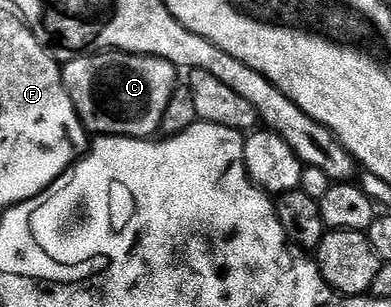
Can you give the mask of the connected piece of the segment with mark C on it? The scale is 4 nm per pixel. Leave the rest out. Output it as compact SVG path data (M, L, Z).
M108 51L78 57L62 66L69 99L88 134L151 139L159 133L161 115L177 84L177 66L160 57Z

